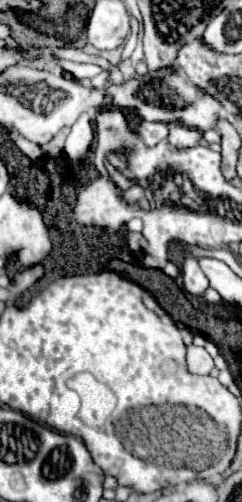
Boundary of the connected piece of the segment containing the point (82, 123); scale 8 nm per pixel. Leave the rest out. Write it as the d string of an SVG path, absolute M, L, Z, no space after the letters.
M85 113L71 127L71 133L69 133L67 143L65 143L65 147L69 147L67 157L71 161L83 161L91 149L93 137L95 137L95 133L93 133L93 125L91 125L91 117Z

